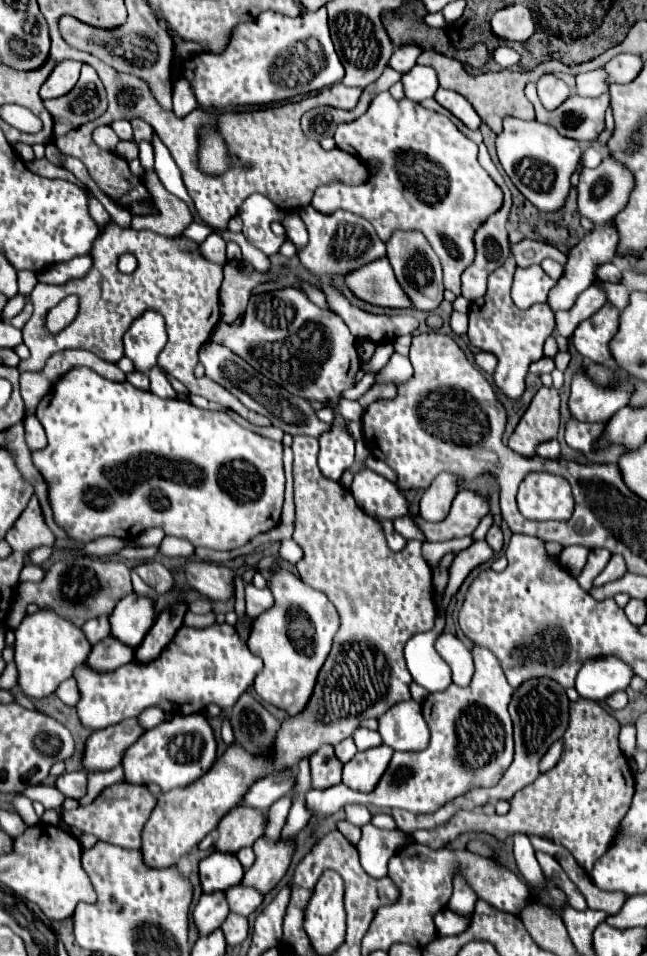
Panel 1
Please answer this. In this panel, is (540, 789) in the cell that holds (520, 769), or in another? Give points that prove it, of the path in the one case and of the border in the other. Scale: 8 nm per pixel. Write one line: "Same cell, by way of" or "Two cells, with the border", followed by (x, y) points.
Two cells, with the border (510, 800), (514, 798), (514, 795), (517, 792), (519, 792), (519, 790), (525, 789), (525, 786), (532, 784), (540, 776), (540, 774)

